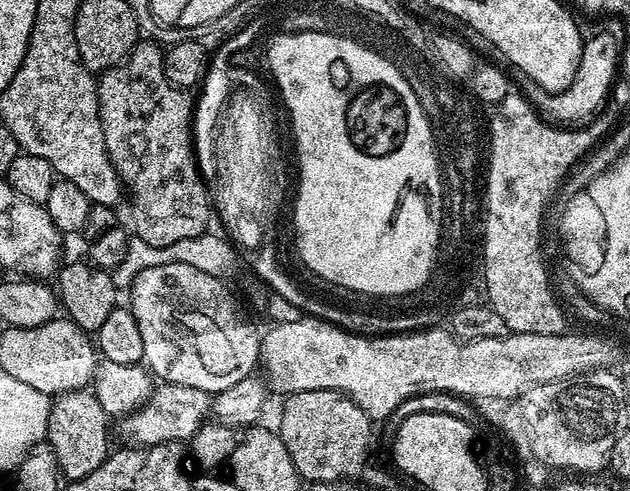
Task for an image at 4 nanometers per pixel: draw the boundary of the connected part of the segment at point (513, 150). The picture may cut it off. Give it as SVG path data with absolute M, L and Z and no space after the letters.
M509 91L505 95L504 99L499 104L495 105L492 118L488 124L490 129L495 133L495 139L493 140L493 159L492 159L492 177L491 177L491 220L488 222L488 261L486 263L486 292L487 303L497 312L502 318L502 322L508 327L509 333L515 334L517 332L525 332L526 334L550 334L551 336L561 335L565 331L564 328L564 314L566 316L565 309L562 307L561 301L558 299L557 293L554 291L554 284L548 281L548 272L544 269L546 260L541 255L541 237L542 229L540 227L544 224L544 211L548 208L548 203L552 200L552 195L555 192L561 191L562 185L565 183L568 171L575 166L579 165L581 161L585 159L584 155L588 152L588 147L594 143L594 137L588 130L582 130L582 132L572 132L576 130L569 130L564 126L557 126L545 119L543 119L539 112L524 99L523 95L519 91Z

